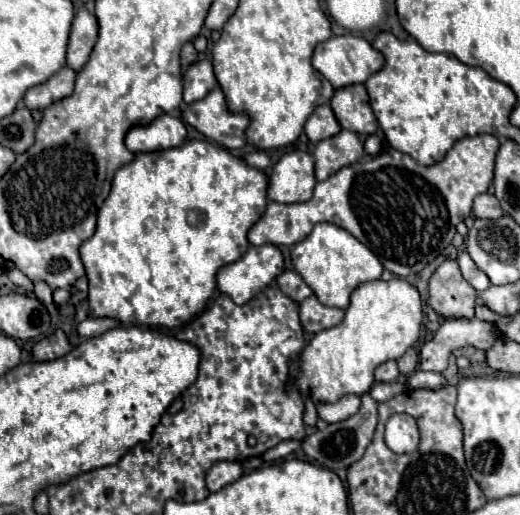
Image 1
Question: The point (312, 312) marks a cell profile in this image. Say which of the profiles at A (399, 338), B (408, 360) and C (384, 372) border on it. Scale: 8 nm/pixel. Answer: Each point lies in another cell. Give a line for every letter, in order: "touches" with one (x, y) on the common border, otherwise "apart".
A: touches (332, 326)
B: apart
C: apart

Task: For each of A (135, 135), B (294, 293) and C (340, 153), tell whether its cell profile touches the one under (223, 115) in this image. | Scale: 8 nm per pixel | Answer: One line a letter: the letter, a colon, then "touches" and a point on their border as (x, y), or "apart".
A: touches (182, 119)
B: apart
C: apart

